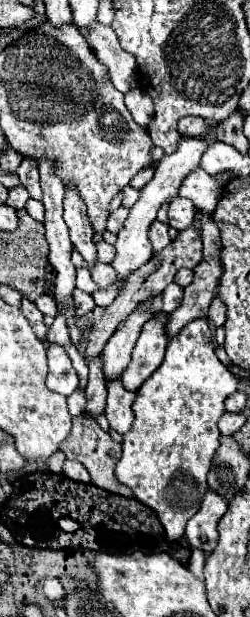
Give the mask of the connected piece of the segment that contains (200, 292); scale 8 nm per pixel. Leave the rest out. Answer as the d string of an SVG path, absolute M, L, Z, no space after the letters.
M204 257L194 269L194 281L184 289L182 305L168 315L168 337L174 337L186 323L206 317L206 311L216 295L224 267L218 257Z

